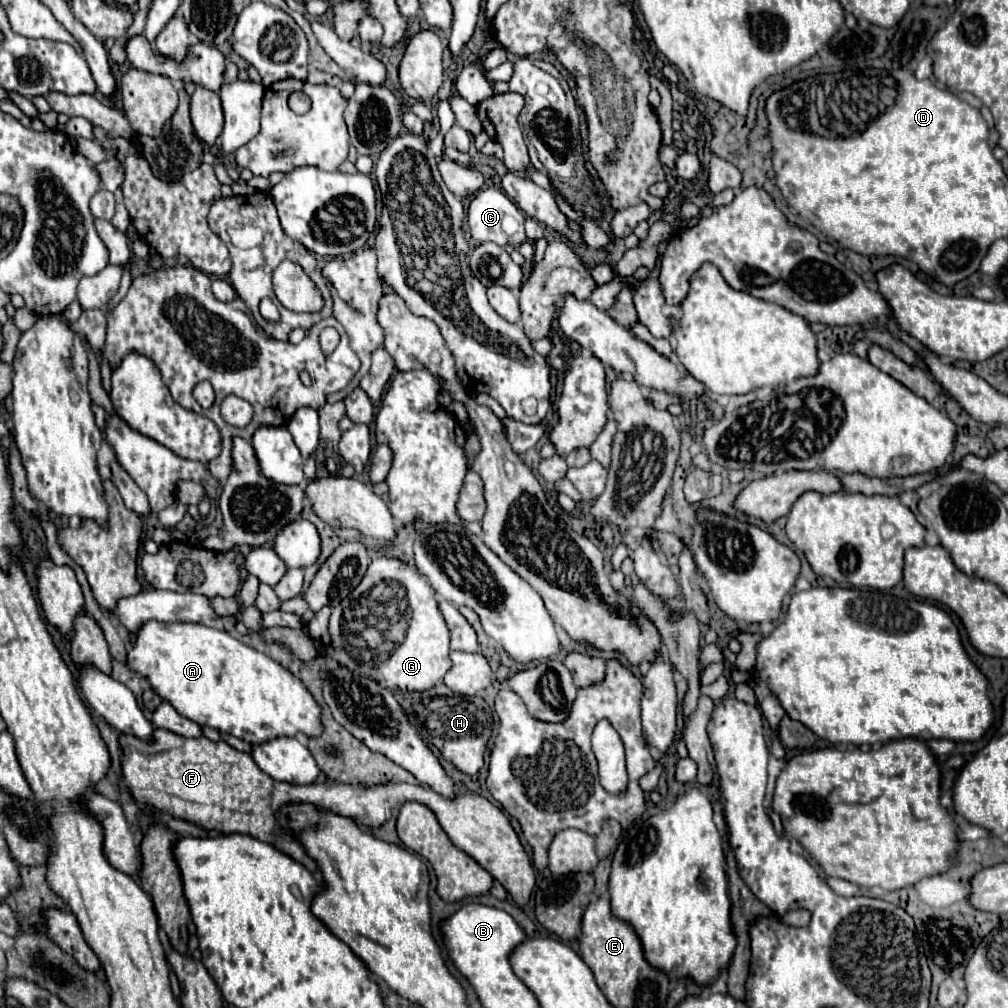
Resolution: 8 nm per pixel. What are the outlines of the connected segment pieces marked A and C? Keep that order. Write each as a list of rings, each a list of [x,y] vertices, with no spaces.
[[[150,620],[140,632],[128,650],[128,668],[144,676],[160,698],[168,700],[178,714],[190,718],[200,726],[210,726],[218,732],[232,734],[250,744],[264,744],[274,738],[294,738],[296,734],[306,734],[308,738],[318,738],[324,730],[322,726],[322,708],[308,692],[304,682],[296,678],[290,670],[282,668],[278,662],[268,658],[262,652],[242,644],[226,630],[210,628],[204,624],[174,622],[164,624]]]
[[[484,188],[478,194],[474,194],[474,198],[470,200],[468,206],[468,228],[470,234],[476,242],[494,242],[498,246],[520,246],[522,242],[526,242],[526,234],[524,234],[524,220],[526,216],[522,214],[522,210],[518,210],[518,206],[506,198],[504,192],[496,190],[496,188]]]

